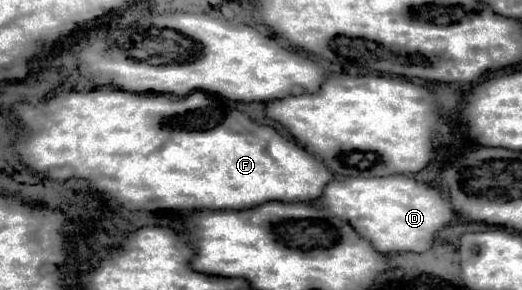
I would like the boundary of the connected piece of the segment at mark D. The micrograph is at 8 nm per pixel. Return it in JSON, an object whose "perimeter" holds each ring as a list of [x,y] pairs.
{"perimeter":[[[408,176],[384,178],[336,178],[320,198],[320,206],[332,216],[352,224],[358,234],[374,244],[382,254],[390,252],[426,252],[434,246],[434,238],[454,220],[454,210],[440,190],[426,186]]]}

